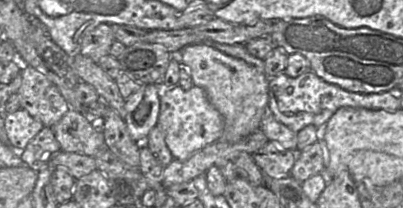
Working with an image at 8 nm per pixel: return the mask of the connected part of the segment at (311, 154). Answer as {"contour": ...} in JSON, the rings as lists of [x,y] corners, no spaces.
{"contour":[[[317,140],[298,153],[297,159],[290,171],[290,176],[302,183],[311,176],[325,171],[328,165],[328,153],[325,142]]]}

